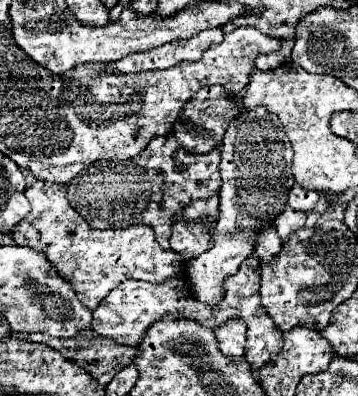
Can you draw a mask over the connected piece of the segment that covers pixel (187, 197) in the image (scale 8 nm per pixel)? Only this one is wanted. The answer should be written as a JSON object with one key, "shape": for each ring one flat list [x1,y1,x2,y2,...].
{"shape":[[168,133,154,137,138,157,92,163,78,177,74,177,74,181,68,183,68,199,94,229,116,229,134,223,152,225,159,245,168,250,172,231,171,226,162,224,162,217,158,217,158,213,162,213,162,199,172,197,182,205,190,204,196,199,208,199,220,189,218,165,218,149,202,155,186,153,182,147,176,147,174,135]]}

